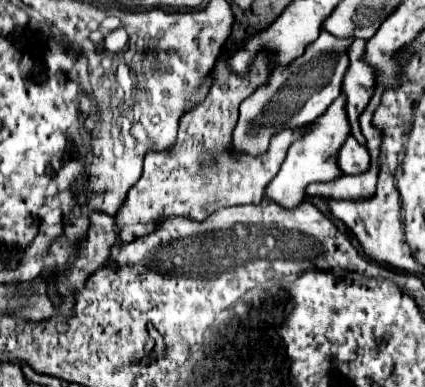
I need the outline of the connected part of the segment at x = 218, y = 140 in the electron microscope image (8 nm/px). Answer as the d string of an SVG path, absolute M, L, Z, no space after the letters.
M223 52L221 58L215 64L215 82L203 100L203 104L195 106L193 110L185 112L179 120L179 134L177 142L169 152L155 152L149 150L143 164L143 176L141 180L129 190L125 204L121 206L119 214L107 216L103 212L91 214L91 228L87 234L87 240L81 242L81 254L75 260L75 264L65 272L55 276L57 290L63 296L63 304L59 308L51 306L47 300L47 284L45 278L37 278L27 284L27 288L35 288L35 298L29 298L27 314L19 314L23 320L29 322L41 322L49 320L57 314L73 314L75 304L75 292L81 290L87 282L87 278L107 266L111 262L111 248L117 244L129 244L135 238L153 232L163 220L169 218L189 218L195 222L203 222L209 214L223 206L241 206L241 204L261 204L263 192L267 184L273 180L273 176L279 172L281 160L285 158L285 152L293 140L299 140L305 134L305 128L295 130L283 130L277 132L261 156L249 156L249 154L233 154L231 150L231 132L237 122L237 108L239 104L251 96L261 84L267 84L269 80L269 68L265 68L265 56L257 56L253 64L253 76L249 80L241 80L241 76L233 76L229 72L229 52Z

